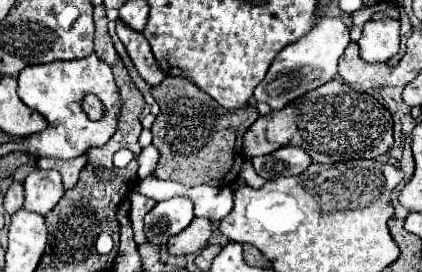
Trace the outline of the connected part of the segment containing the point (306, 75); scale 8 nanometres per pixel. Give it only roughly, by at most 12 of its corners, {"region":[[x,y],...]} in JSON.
{"region":[[342,18],[286,46],[254,90],[274,110],[330,82],[350,44]]}

